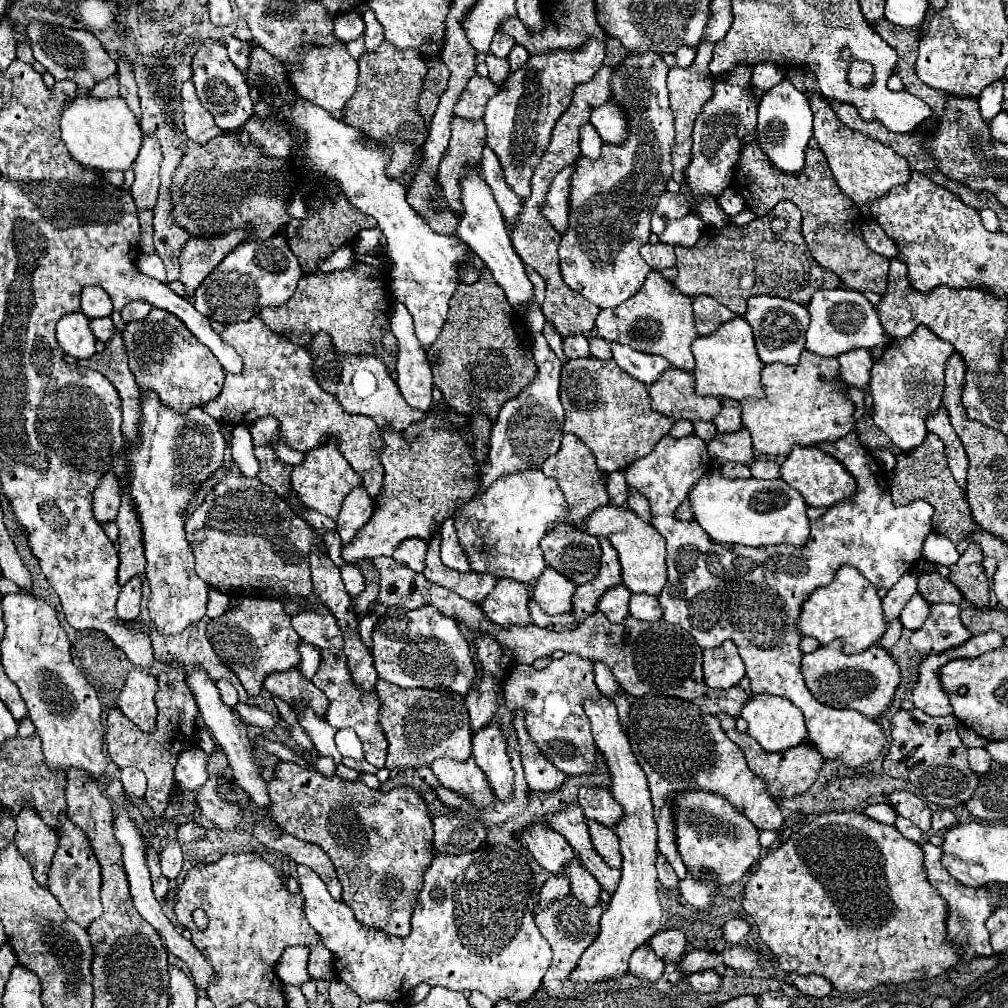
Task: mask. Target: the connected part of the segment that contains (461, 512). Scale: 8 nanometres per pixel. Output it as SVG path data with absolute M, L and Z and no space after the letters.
M541 470L501 476L483 496L461 506L453 520L459 542L475 572L489 572L497 578L515 578L519 582L533 582L547 568L539 547L541 536L547 532L547 524L571 524L569 504L565 502L561 488Z

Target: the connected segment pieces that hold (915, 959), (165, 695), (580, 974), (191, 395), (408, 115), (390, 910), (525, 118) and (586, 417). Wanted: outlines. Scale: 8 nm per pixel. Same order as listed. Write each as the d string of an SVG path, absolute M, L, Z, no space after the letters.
M831 812L817 816L811 824L805 824L797 832L791 834L787 842L783 842L775 852L769 852L755 874L749 878L745 886L745 896L743 896L743 908L747 914L751 914L761 940L769 946L769 950L775 954L779 960L781 968L787 972L795 974L819 974L825 976L837 992L859 992L859 990L873 990L879 984L899 984L899 982L909 982L909 980L927 980L935 978L949 968L953 968L959 962L959 950L955 950L947 942L947 932L945 932L945 916L947 916L947 904L939 896L939 892L929 884L927 872L923 866L923 850L917 842L907 840L897 832L895 826L885 826L873 818L869 818L863 812Z
M171 664L169 672L161 672L159 674L159 690L155 694L155 704L159 708L157 714L157 732L153 734L145 734L139 732L137 726L127 720L119 708L109 710L107 714L107 734L105 734L105 744L107 744L107 752L109 758L119 766L135 766L141 772L145 772L147 776L147 792L145 792L145 800L149 802L149 806L153 808L155 814L161 814L167 804L169 798L173 796L175 790L175 782L173 782L173 768L177 762L177 756L181 754L183 748L193 746L195 744L195 726L197 726L197 704L195 700L191 702L191 690L185 684L185 672L181 672L179 664Z
M603 698L599 702L587 700L585 712L591 720L591 732L593 732L595 744L605 754L609 770L611 770L611 778L613 778L611 794L625 808L625 816L615 828L621 842L621 854L623 854L619 888L611 896L609 908L603 912L599 920L601 928L597 938L583 952L577 968L573 968L567 976L569 982L595 984L605 980L617 980L627 974L627 966L629 966L629 958L633 950L645 944L653 934L661 930L661 904L657 898L657 868L655 868L657 824L653 818L653 804L651 804L645 772L637 764L637 758L631 752L631 744L621 730L615 704Z
M153 308L145 320L127 322L121 332L129 356L129 370L133 372L141 392L155 392L167 408L187 416L193 406L205 406L215 400L223 388L225 370L217 358L205 348L177 316Z
M383 42L377 52L359 58L359 84L355 94L345 104L343 122L363 130L369 140L387 142L393 148L393 160L387 168L389 178L401 178L405 168L415 160L415 148L421 148L429 134L429 124L435 112L421 112L423 80L427 66L413 50L397 50L393 44Z
M279 762L275 772L277 778L269 782L275 822L295 838L319 844L327 852L343 886L343 902L355 912L361 924L381 928L393 936L407 936L411 930L411 914L423 888L423 874L435 856L431 846L431 814L421 796L409 786L399 786L389 792L371 790L359 780L351 782L339 776L323 776L293 762Z
M587 40L577 50L557 50L553 54L531 56L517 72L511 72L501 90L487 102L483 122L487 126L487 146L497 152L505 182L521 198L531 194L531 178L553 132L553 124L567 110L575 86L591 80L605 58L605 44Z
M613 358L569 360L561 370L559 396L565 408L563 432L583 440L607 474L627 470L637 458L647 456L673 426L673 420L651 410L647 386L623 372Z

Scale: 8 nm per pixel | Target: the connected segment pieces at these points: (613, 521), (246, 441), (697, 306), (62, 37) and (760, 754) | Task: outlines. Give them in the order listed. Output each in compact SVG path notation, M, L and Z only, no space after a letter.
M599 506L597 512L589 514L585 518L585 528L581 528L593 536L605 536L613 544L613 548L619 552L621 572L623 572L623 584L631 592L643 592L659 596L667 582L667 566L665 566L665 538L645 520L633 516L633 510L623 506Z
M235 426L233 430L233 442L231 442L231 454L233 460L237 462L237 466L241 468L241 472L247 478L257 478L259 474L259 460L253 454L253 440L249 434L247 426Z
M711 296L693 298L693 312L695 312L697 330L699 330L701 336L713 334L721 324L725 324L725 322L735 318L735 314L729 312L729 308L725 308L723 304L719 304Z
M31 22L27 26L27 36L31 40L31 50L37 62L41 62L55 80L73 80L81 90L91 90L97 82L117 74L115 62L101 48L101 42L87 30L73 30L63 26L49 26L41 22Z
M719 714L717 718L719 718L721 728L725 730L725 734L743 750L747 766L751 768L751 772L755 776L759 776L765 782L767 792L769 792L769 796L775 798L775 802L779 802L781 798L795 798L795 796L803 794L817 780L817 774L819 774L825 760L811 744L799 744L799 746L793 746L793 748L789 748L785 752L765 752L753 738L749 738L747 734L741 734L735 728L735 718L733 716Z

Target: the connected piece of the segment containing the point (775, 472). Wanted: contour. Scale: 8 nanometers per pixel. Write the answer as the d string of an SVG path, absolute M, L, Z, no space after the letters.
M755 460L751 464L751 474L755 478L779 478L781 476L781 466L775 460Z

